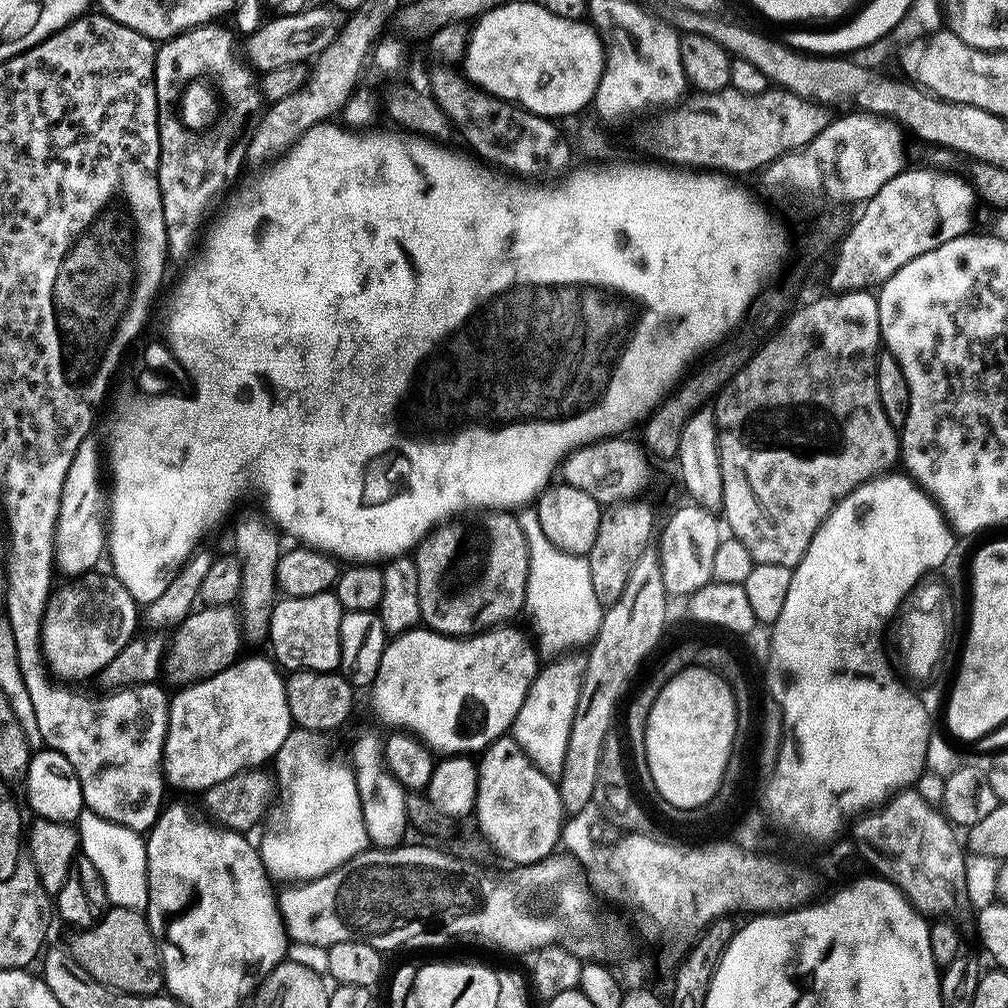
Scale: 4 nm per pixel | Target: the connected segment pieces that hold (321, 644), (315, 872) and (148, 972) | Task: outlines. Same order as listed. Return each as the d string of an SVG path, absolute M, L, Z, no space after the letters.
M332 590L310 594L310 598L289 596L277 599L272 605L272 617L266 637L267 643L272 643L271 655L275 663L289 673L306 670L337 671L340 667L340 631L344 613L344 607Z
M293 727L286 742L276 751L278 803L266 817L258 851L269 877L277 881L313 880L348 863L369 847L356 774L351 763L343 764L332 753L328 740L331 739L323 732Z
M109 907L104 915L90 928L75 933L70 951L72 956L98 982L102 982L115 992L129 992L135 996L155 996L164 988L164 967L160 964L160 947L152 937L152 931L148 925L147 915L143 911L134 909Z

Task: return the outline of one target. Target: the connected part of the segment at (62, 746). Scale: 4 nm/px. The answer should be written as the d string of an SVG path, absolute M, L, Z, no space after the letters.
M12 524L10 528L12 535L12 549L8 552L8 612L6 618L10 622L10 630L14 630L14 646L18 649L18 670L22 670L22 682L26 682L26 694L30 694L30 706L34 706L34 718L38 718L38 730L42 734L44 744L52 748L58 754L62 754L66 758L66 762L70 762L70 766L74 766L74 774L78 774L78 796L81 796L83 807L89 808L94 814L100 815L110 822L120 823L124 827L130 827L134 831L141 834L147 833L156 824L156 819L160 817L160 809L166 803L164 797L164 788L166 789L166 781L164 778L164 739L168 733L168 705L170 703L169 693L164 693L159 688L159 683L138 684L135 686L124 686L119 690L109 691L109 696L100 696L95 700L92 696L83 696L80 692L75 692L75 687L60 686L64 688L52 688L52 684L48 681L50 677L49 669L46 667L43 651L40 647L40 623L44 621L44 608L48 605L50 595L50 587L48 588L47 576L54 572L54 541L50 539L45 532L32 532L32 528L20 528L17 524Z

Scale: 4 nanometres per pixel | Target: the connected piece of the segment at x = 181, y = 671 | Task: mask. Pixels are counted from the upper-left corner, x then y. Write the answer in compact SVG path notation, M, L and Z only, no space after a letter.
M210 604L197 607L175 627L174 632L176 634L173 640L170 640L170 653L167 655L166 664L169 669L172 667L172 672L178 679L184 680L180 682L205 680L208 676L226 670L231 664L236 663L241 655L240 643L245 643L246 640L241 613L232 604Z

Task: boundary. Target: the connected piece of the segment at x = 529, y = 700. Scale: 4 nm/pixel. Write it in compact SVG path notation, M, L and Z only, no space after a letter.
M574 654L561 655L537 671L522 702L522 710L518 710L516 721L510 729L530 762L554 781L559 781L562 762L566 762L566 742L570 742L570 726L574 722L580 686L584 679L585 657L570 655Z

